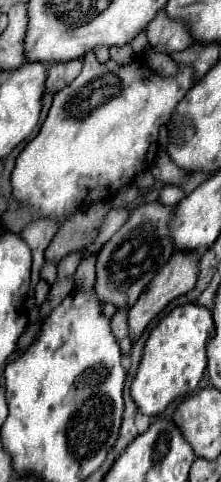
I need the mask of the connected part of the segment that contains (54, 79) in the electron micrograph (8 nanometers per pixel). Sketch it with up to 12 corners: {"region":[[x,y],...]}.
{"region":[[82,59],[48,63],[46,91],[60,91],[82,71]]}

